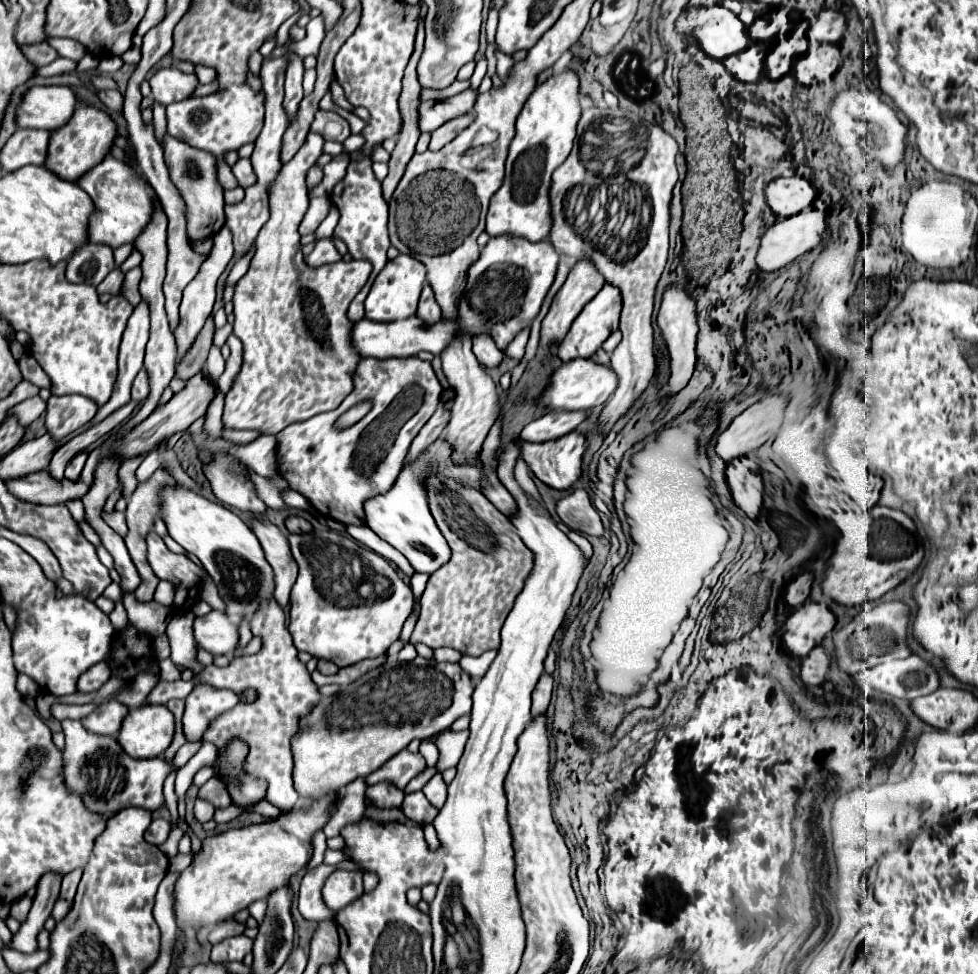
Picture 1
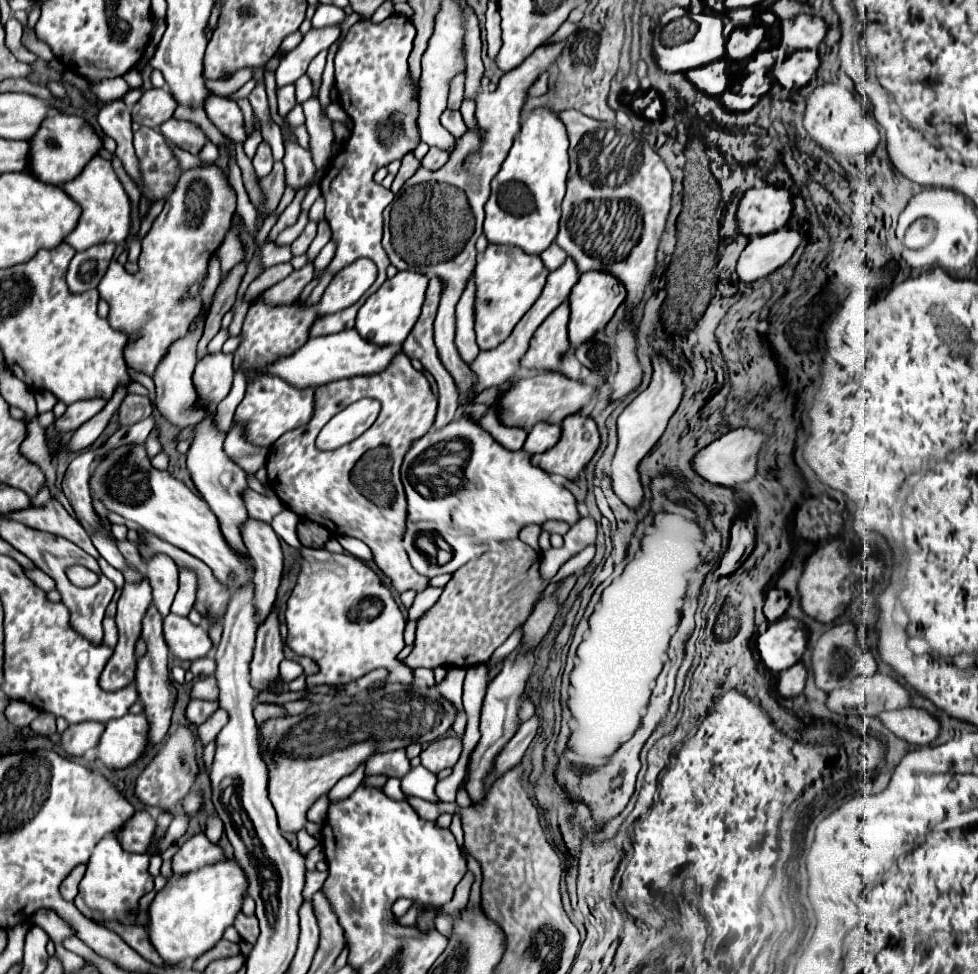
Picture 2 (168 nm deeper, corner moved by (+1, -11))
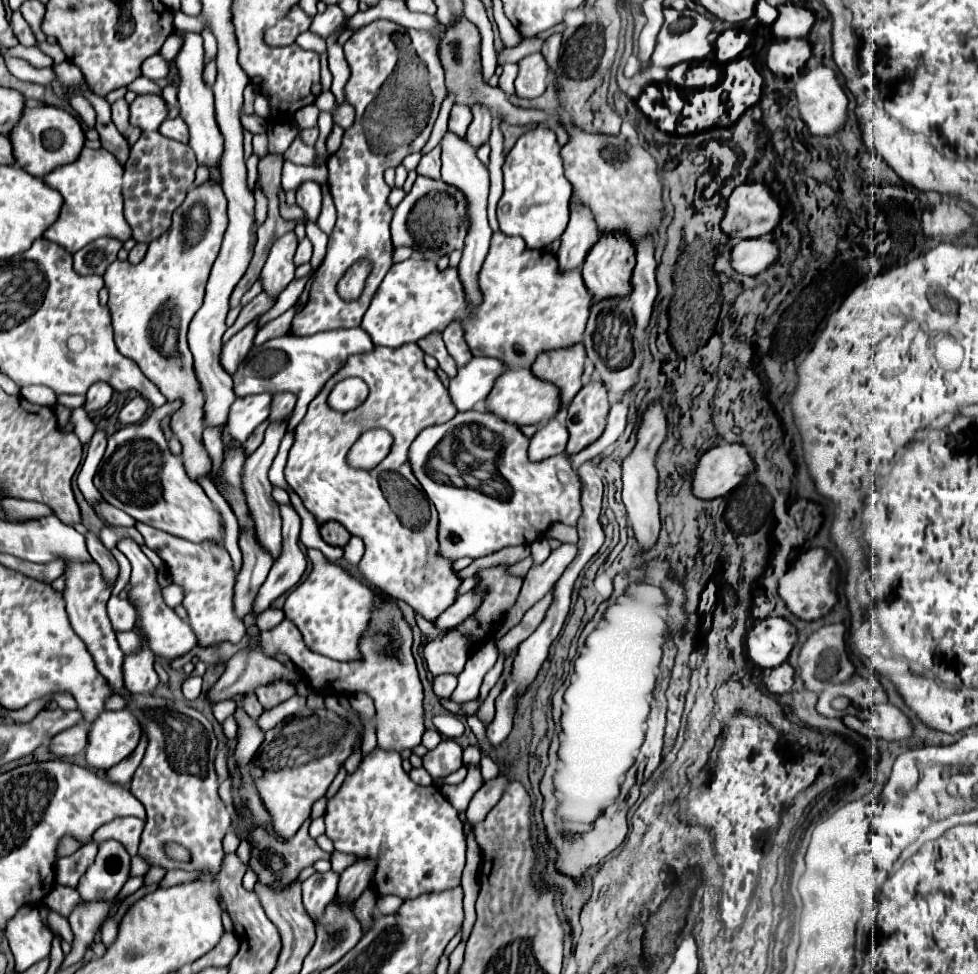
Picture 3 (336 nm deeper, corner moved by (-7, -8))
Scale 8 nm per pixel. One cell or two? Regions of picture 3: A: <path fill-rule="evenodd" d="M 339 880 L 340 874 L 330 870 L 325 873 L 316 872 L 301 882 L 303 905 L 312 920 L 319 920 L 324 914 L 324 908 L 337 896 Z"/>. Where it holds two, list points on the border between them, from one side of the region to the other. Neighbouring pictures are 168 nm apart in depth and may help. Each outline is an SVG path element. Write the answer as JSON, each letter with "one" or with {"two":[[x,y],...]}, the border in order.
{"A":"one"}

